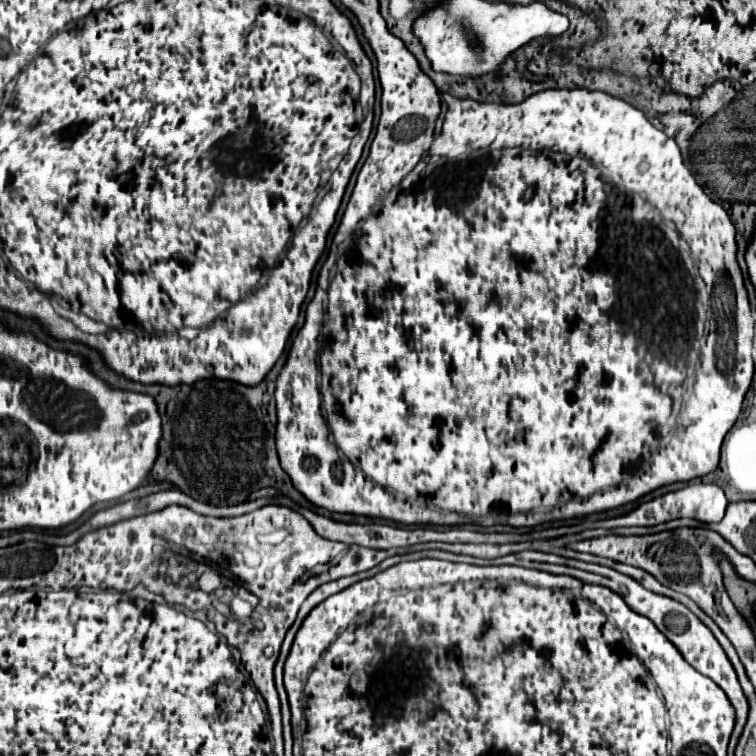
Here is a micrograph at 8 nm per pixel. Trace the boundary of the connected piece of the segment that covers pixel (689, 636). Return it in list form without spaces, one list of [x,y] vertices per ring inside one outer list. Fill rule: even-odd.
[[[646,589],[646,591],[616,591],[616,593],[626,601],[626,605],[628,605],[630,609],[634,609],[636,613],[648,617],[648,619],[678,647],[678,651],[684,655],[684,659],[686,659],[696,671],[700,671],[702,675],[710,677],[712,681],[716,681],[716,683],[724,689],[724,693],[728,695],[730,703],[732,703],[734,709],[736,709],[736,727],[734,727],[734,731],[732,731],[732,743],[730,743],[730,747],[734,747],[736,739],[740,737],[740,733],[742,733],[742,729],[744,729],[746,717],[748,717],[748,703],[746,703],[746,697],[744,697],[744,693],[742,693],[742,687],[740,687],[740,683],[738,683],[738,679],[736,679],[736,671],[734,671],[732,663],[728,661],[724,649],[722,649],[720,643],[716,641],[716,637],[712,635],[712,631],[706,629],[706,625],[704,625],[696,615],[692,615],[692,611],[690,611],[688,607],[684,607],[682,603],[678,603],[678,601],[670,599],[670,597],[652,593],[652,591],[648,591],[648,589]]]

